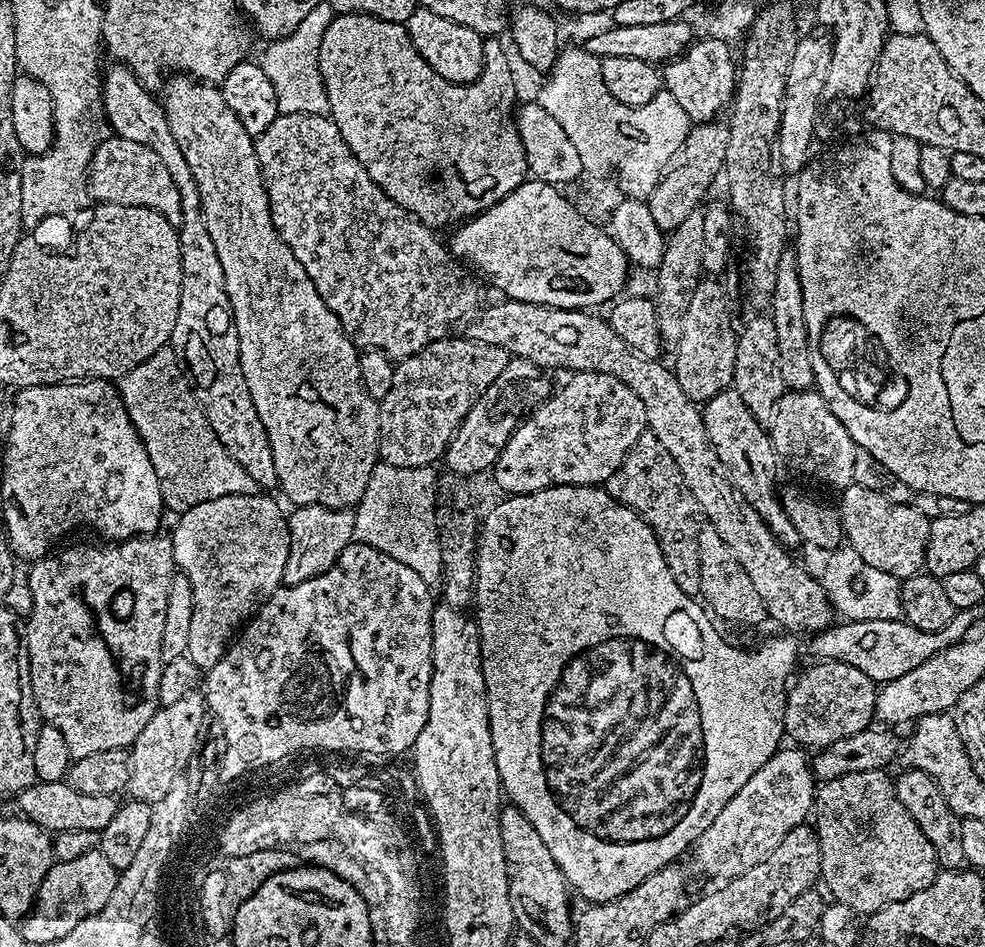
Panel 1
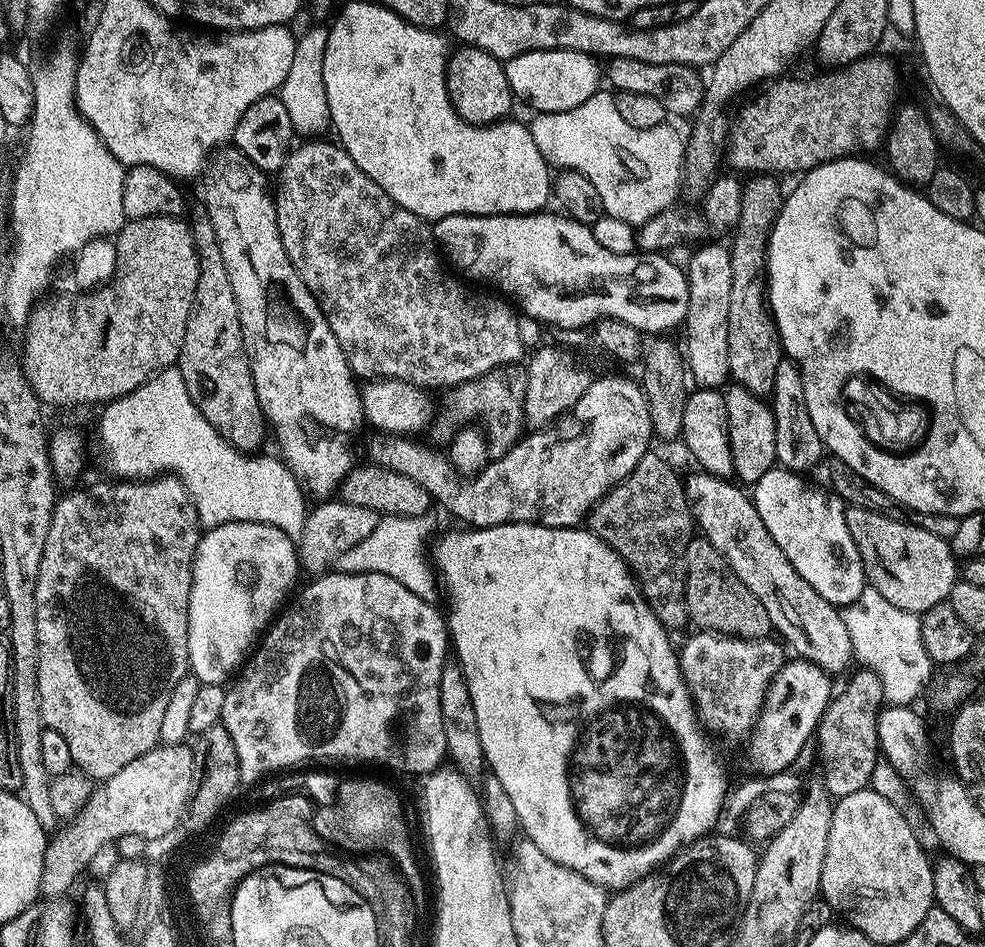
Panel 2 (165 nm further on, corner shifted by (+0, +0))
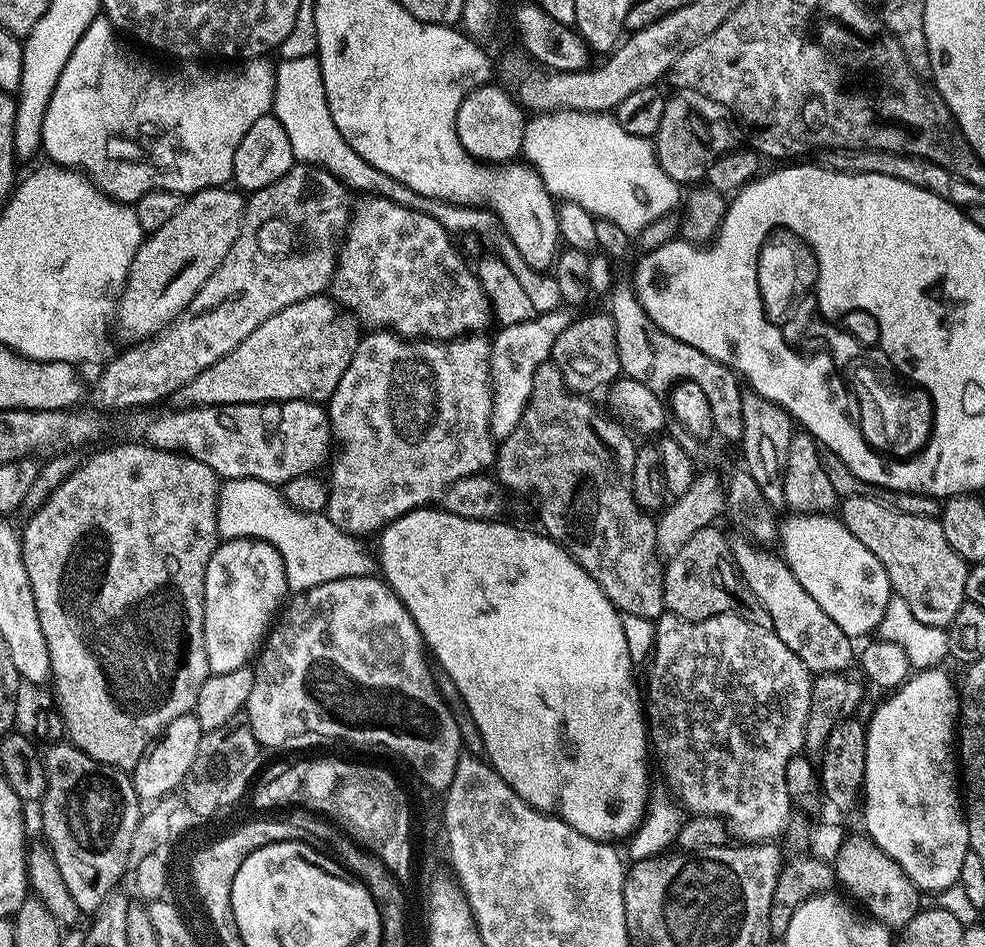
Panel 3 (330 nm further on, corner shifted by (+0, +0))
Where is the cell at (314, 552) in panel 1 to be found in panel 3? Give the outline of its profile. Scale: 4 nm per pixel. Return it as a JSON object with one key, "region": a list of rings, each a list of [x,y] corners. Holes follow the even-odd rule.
{"region":[[[368,334],[368,337],[359,345],[355,345],[352,353],[352,360],[346,366],[346,374],[342,374],[342,382],[338,382],[338,386],[334,390],[331,400],[327,401],[326,411],[328,419],[332,422],[332,429],[337,437],[340,436],[344,440],[348,440],[344,444],[344,454],[331,465],[332,468],[332,484],[330,483],[330,491],[328,493],[328,503],[326,505],[326,515],[328,520],[334,524],[334,526],[340,528],[342,531],[348,533],[349,536],[355,536],[357,538],[368,538],[368,535],[379,533],[381,530],[388,527],[388,525],[394,523],[399,516],[405,516],[408,512],[415,512],[417,508],[427,505],[429,502],[435,501],[439,497],[440,493],[445,488],[454,483],[455,480],[461,480],[467,476],[474,476],[483,473],[485,470],[493,467],[496,451],[494,444],[488,441],[490,437],[489,420],[492,416],[492,389],[489,383],[489,341],[484,338],[461,338],[453,342],[408,342],[408,356],[412,356],[412,370],[400,370],[402,366],[398,366],[398,374],[400,374],[400,386],[404,386],[406,390],[412,390],[416,392],[414,398],[418,398],[418,420],[420,422],[432,422],[432,440],[430,440],[430,426],[422,428],[420,430],[428,430],[428,434],[418,434],[422,440],[420,442],[414,442],[414,440],[408,440],[406,438],[396,438],[394,434],[394,428],[390,424],[390,420],[386,418],[386,410],[384,410],[384,394],[386,394],[386,374],[388,374],[388,368],[390,368],[390,362],[402,362],[404,356],[406,356],[406,342],[401,342],[395,335],[392,334]],[[424,356],[428,362],[434,362],[434,370],[432,366],[424,366],[424,364],[418,364],[418,360],[422,358],[424,362]]]}

